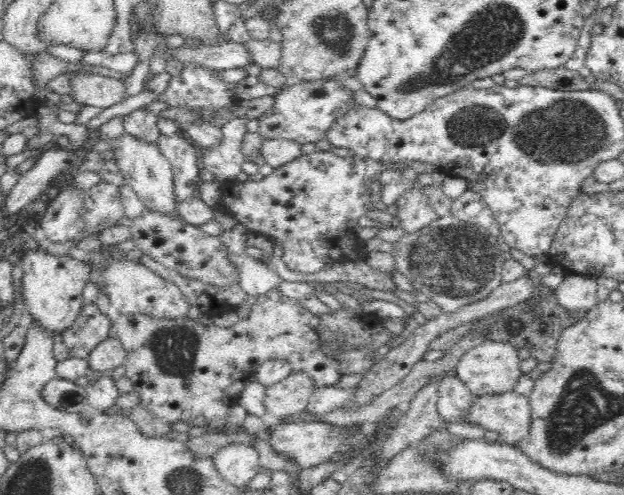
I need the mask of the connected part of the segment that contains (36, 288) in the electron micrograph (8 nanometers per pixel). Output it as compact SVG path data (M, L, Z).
M44 244L36 250L23 254L19 265L22 267L22 288L26 308L35 323L48 330L50 334L61 334L75 325L84 308L83 288L90 280L92 266L88 262L77 261L68 254L53 256L44 250Z

